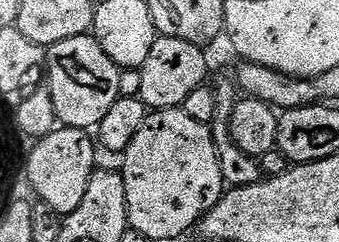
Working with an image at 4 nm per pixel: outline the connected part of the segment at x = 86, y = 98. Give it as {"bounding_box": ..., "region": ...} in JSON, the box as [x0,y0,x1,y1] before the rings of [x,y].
{"bounding_box":[47,35,121,130],"region":[[[91,35],[63,39],[63,43],[48,46],[48,69],[47,88],[51,91],[51,103],[55,103],[55,115],[64,128],[96,130],[103,115],[111,111],[111,103],[115,103],[121,96],[121,70]]]}

